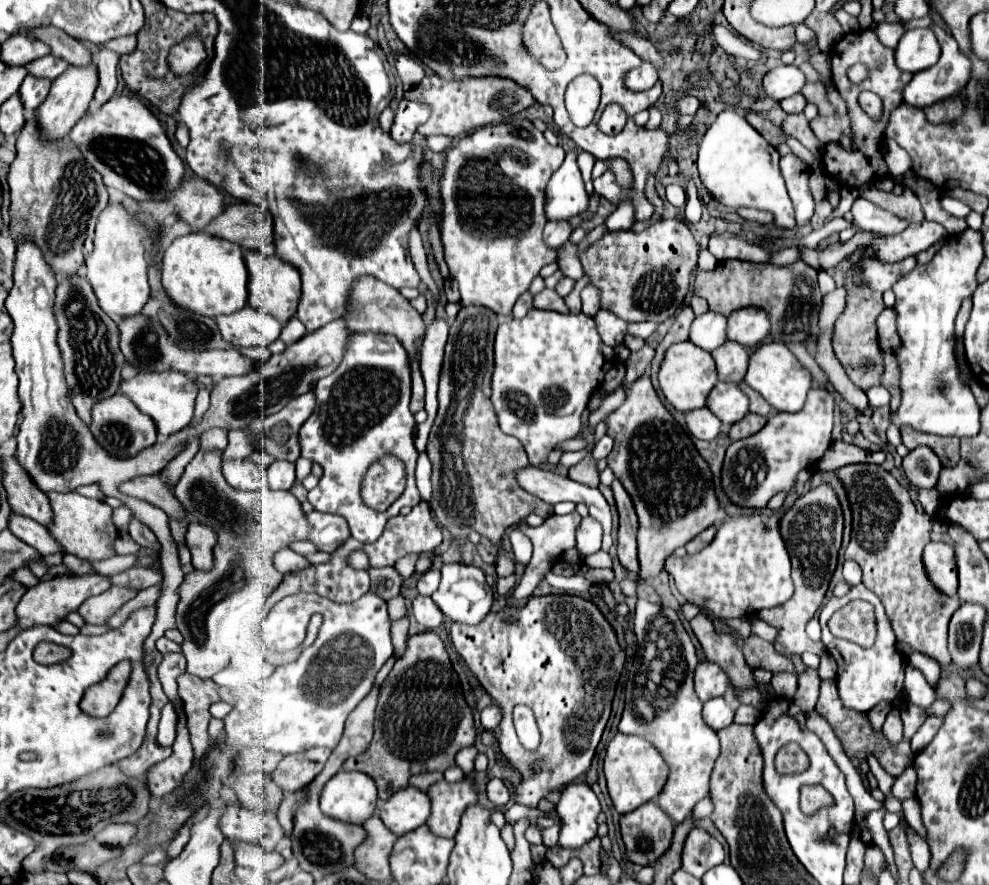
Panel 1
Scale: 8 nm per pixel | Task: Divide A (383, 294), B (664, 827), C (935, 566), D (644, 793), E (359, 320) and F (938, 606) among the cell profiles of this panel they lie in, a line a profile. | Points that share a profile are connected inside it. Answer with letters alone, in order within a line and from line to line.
A E
B
C
D
F

